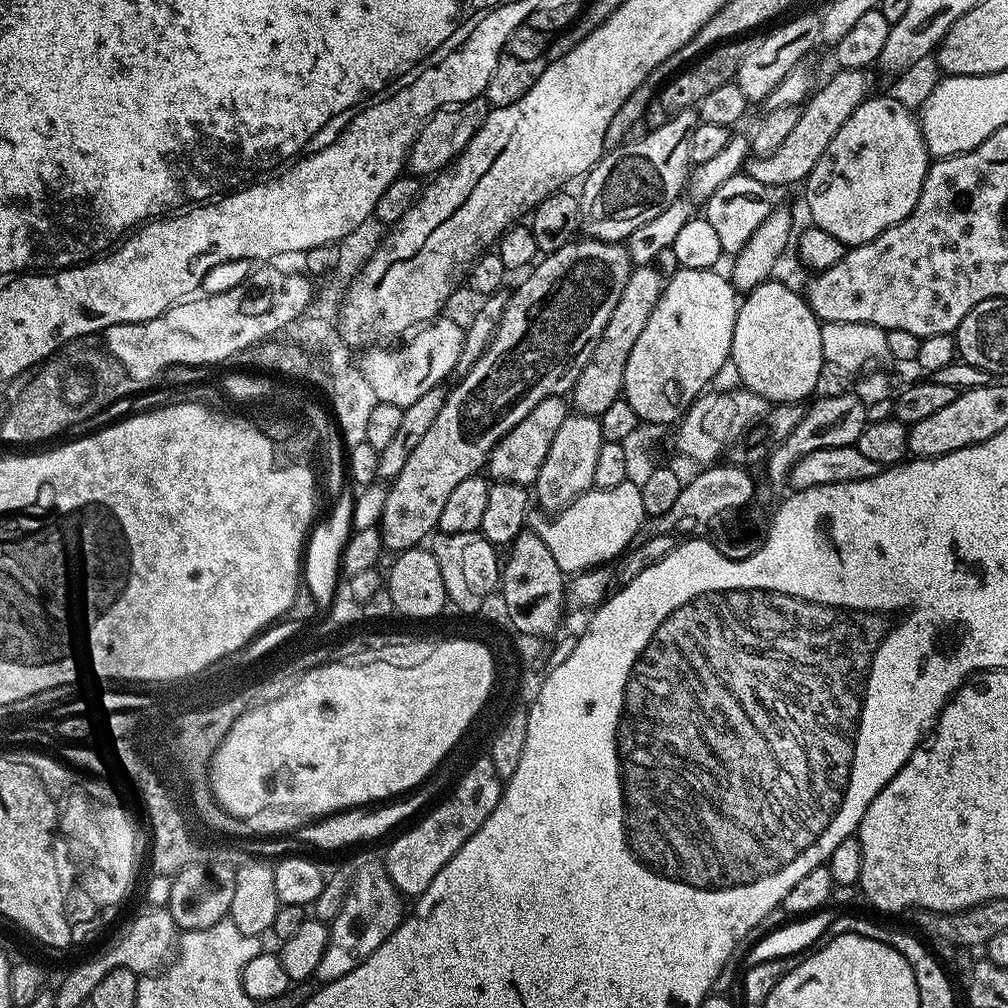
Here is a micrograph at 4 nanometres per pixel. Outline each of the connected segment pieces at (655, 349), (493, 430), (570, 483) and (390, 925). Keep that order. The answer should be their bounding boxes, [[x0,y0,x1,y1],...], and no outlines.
[[623,267,738,425],[455,238,610,456],[534,414,600,514],[315,863,406,985]]

